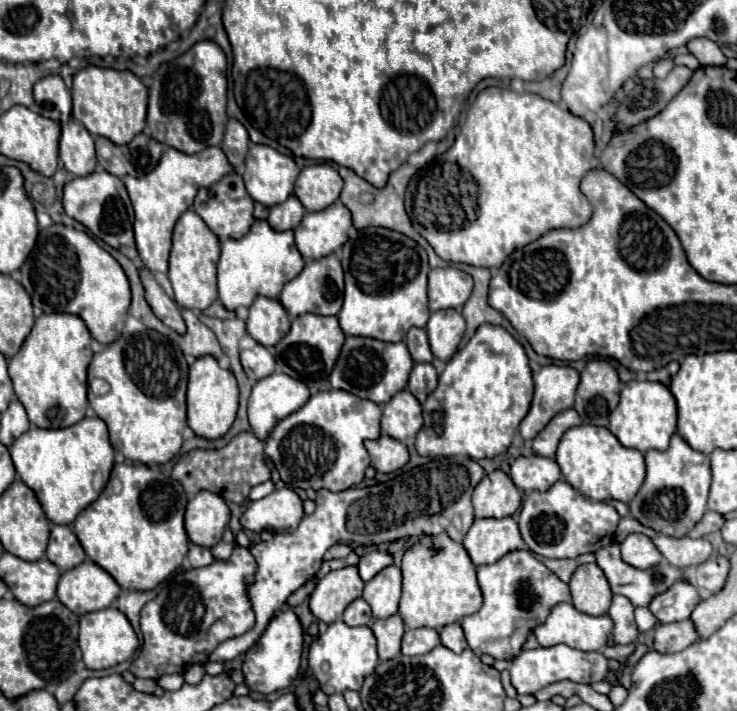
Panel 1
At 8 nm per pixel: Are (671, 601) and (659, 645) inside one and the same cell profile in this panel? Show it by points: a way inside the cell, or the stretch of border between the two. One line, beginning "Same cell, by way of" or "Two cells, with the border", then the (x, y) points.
Two cells, with the border (659, 624), (675, 623), (690, 618)

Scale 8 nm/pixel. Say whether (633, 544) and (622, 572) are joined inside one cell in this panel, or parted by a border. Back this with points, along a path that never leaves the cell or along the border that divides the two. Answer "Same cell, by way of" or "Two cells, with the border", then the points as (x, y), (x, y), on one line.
Two cells, with the border (619, 544), (622, 559), (628, 565), (632, 565), (632, 567), (643, 570), (656, 568), (664, 559)

